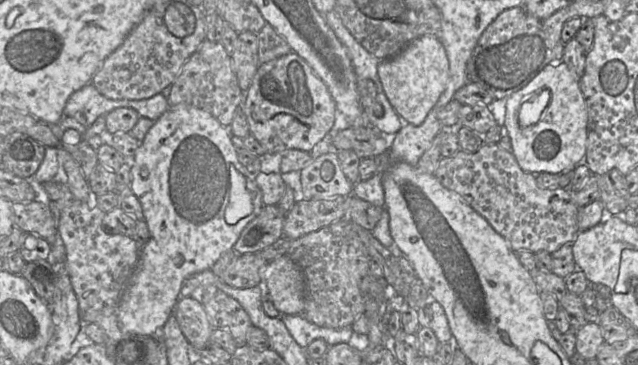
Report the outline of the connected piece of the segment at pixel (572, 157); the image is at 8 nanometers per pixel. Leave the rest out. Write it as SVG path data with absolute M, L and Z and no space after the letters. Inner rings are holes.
M565 63L548 65L526 87L506 99L504 132L512 144L512 153L520 168L527 173L562 174L573 171L585 161L588 140L588 108L580 88L580 80ZM542 90L549 90L551 103L540 121L532 126L522 127L519 123L521 105L538 96Z

